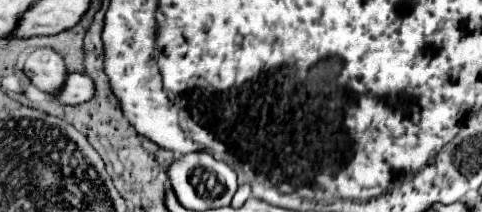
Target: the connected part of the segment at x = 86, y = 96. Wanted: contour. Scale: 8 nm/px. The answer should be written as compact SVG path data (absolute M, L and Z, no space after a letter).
M67 74L63 86L53 96L61 104L81 104L85 100L91 100L93 96L93 80L85 74Z

